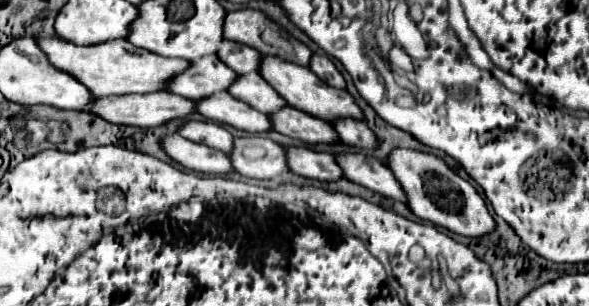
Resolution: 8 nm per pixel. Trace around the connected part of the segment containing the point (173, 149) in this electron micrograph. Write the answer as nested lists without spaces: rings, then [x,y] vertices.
[[[169,134],[161,140],[161,146],[167,156],[189,170],[205,172],[205,174],[227,174],[233,170],[229,156],[213,150],[203,144],[195,144],[191,140],[183,140],[179,134]]]

